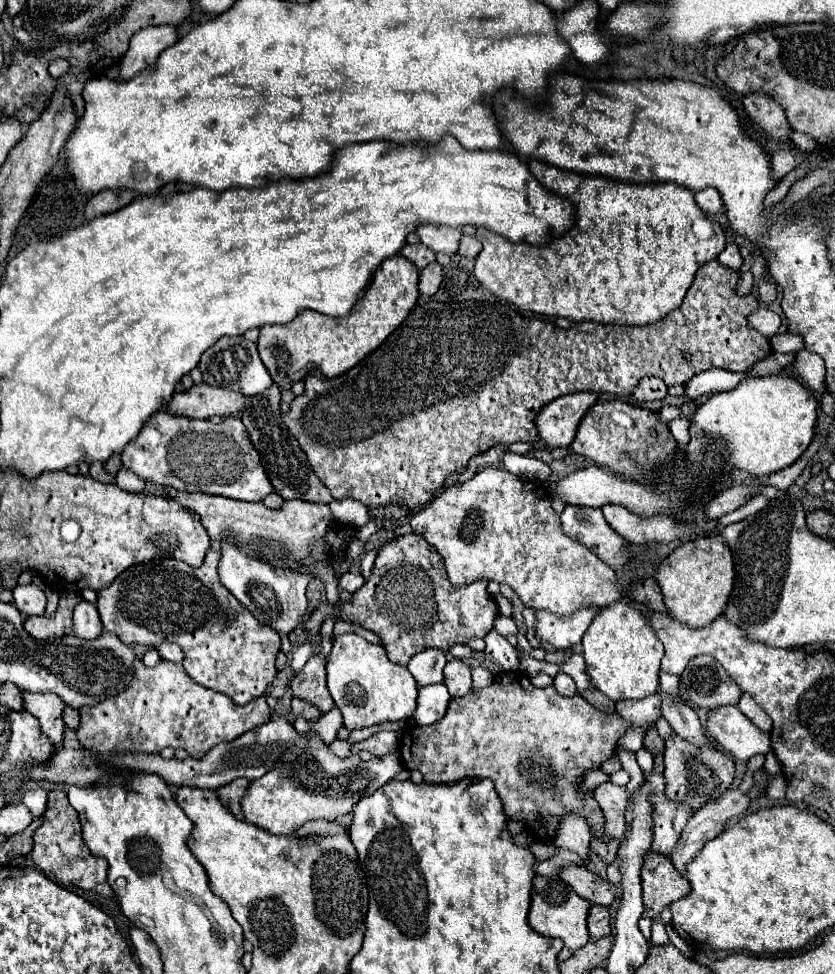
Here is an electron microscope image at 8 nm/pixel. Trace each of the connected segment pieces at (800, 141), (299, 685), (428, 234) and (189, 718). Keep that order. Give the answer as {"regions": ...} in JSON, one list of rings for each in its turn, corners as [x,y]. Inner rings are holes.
{"regions":[[[[791,132],[791,142],[793,142],[799,150],[805,150],[805,152],[817,148],[817,142],[815,142],[811,136],[807,136],[807,134],[799,134],[799,132]]],[[[313,654],[307,664],[303,666],[303,672],[295,674],[291,680],[291,690],[295,698],[309,700],[313,706],[321,708],[321,712],[329,712],[335,702],[327,690],[327,672],[325,672],[325,656]]],[[[423,224],[417,228],[421,242],[425,242],[433,252],[455,254],[459,250],[459,240],[463,236],[461,228],[437,226],[437,224]]],[[[137,658],[133,662],[133,678],[121,694],[97,706],[81,708],[77,736],[83,748],[101,756],[117,754],[117,750],[119,754],[159,754],[163,748],[183,748],[191,758],[203,758],[209,748],[231,742],[265,724],[269,718],[271,708],[267,706],[265,696],[255,698],[245,706],[237,706],[229,696],[193,682],[183,664],[161,660],[157,666],[149,668]]]]}

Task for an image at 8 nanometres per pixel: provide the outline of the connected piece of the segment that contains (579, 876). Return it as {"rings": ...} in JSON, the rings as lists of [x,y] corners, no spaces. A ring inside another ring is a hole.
{"rings":[[[585,866],[561,868],[559,878],[563,882],[567,882],[581,898],[585,898],[593,904],[609,906],[615,898],[615,888],[609,882],[603,882],[597,874],[589,872]]]}

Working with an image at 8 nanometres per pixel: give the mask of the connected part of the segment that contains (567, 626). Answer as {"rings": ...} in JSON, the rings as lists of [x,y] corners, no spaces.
{"rings":[[[581,608],[569,616],[559,616],[547,610],[535,610],[535,636],[543,642],[549,642],[555,648],[579,646],[585,630],[593,622],[593,618],[601,612],[601,608]]]}

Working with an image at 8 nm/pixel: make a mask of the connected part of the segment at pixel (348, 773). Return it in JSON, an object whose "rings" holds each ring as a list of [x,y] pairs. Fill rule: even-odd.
{"rings":[[[309,732],[309,748],[293,764],[279,768],[277,774],[265,774],[259,780],[249,782],[247,794],[241,800],[245,822],[255,824],[277,836],[293,836],[305,822],[311,820],[335,820],[351,812],[357,800],[373,794],[383,784],[393,780],[405,766],[399,754],[385,754],[371,760],[361,760],[351,754],[349,758],[337,758],[319,734]]]}

